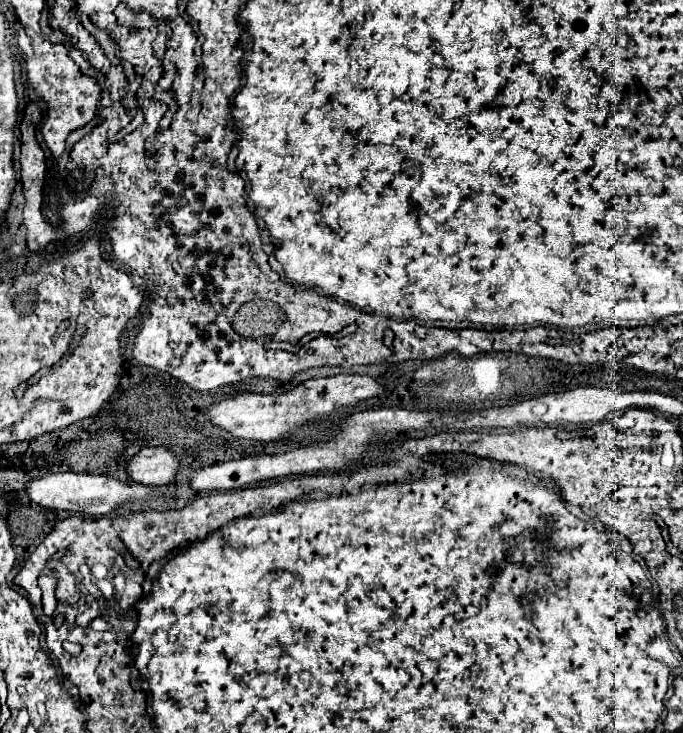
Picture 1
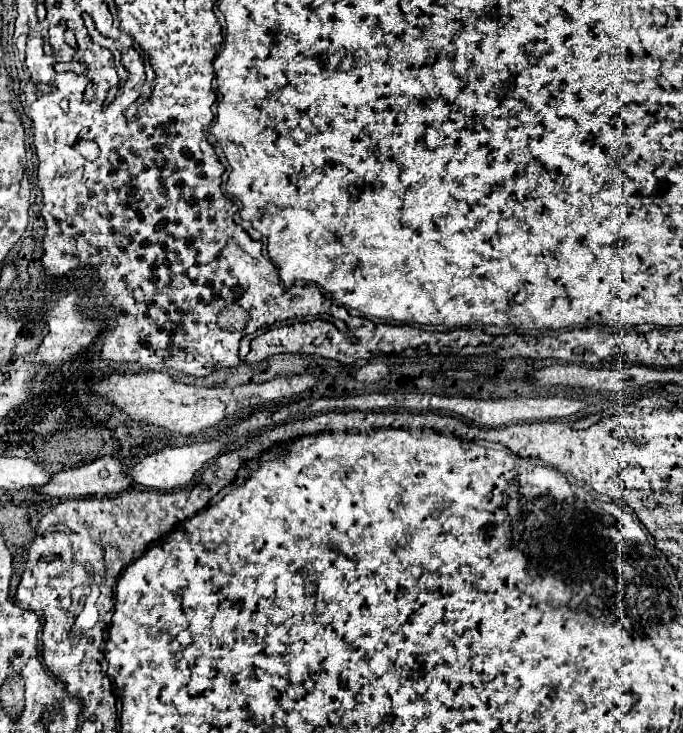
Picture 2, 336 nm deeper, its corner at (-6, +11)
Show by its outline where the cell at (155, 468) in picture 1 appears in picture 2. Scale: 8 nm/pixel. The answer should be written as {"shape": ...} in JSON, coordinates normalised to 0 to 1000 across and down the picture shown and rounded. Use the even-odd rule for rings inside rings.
{"shape":[[[151,622],[133,633],[89,641],[72,660],[54,666],[60,674],[81,679],[124,679],[124,677],[168,677],[192,660],[183,636],[168,622]]]}

